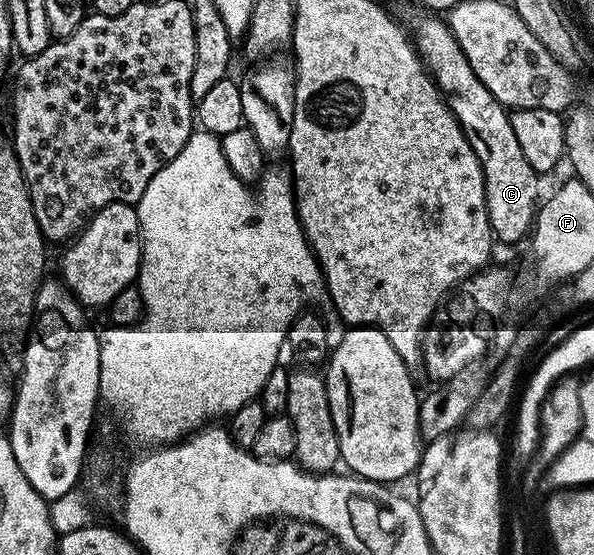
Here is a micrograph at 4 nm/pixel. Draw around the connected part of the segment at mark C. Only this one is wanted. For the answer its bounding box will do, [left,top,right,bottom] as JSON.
[414,19,541,244]

